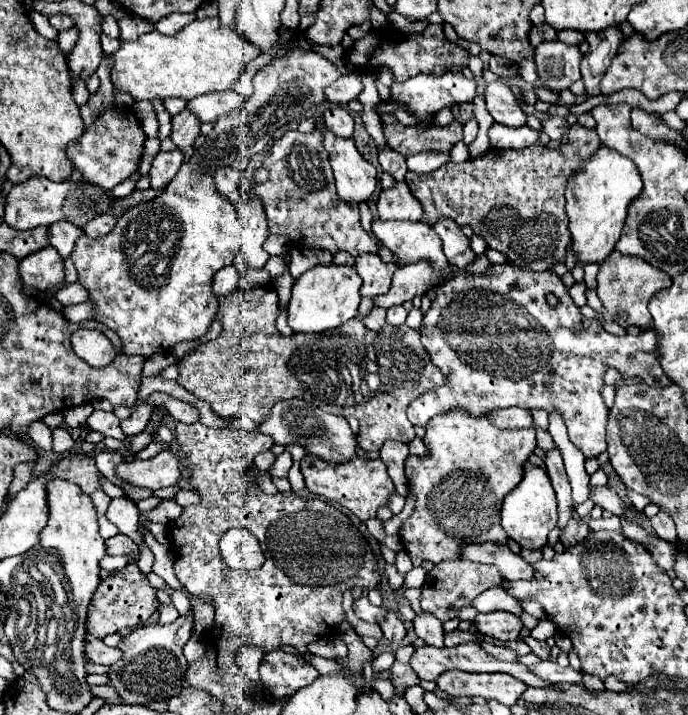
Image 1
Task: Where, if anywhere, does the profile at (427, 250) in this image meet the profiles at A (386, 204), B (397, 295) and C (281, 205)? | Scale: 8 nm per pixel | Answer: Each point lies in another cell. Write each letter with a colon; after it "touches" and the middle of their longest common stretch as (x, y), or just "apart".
A: touches (400, 219)
B: touches (425, 262)
C: touches (376, 238)

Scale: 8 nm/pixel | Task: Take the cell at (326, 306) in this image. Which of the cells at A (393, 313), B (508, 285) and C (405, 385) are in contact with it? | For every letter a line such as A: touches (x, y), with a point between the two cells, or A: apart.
A: apart
B: apart
C: touches (326, 330)

